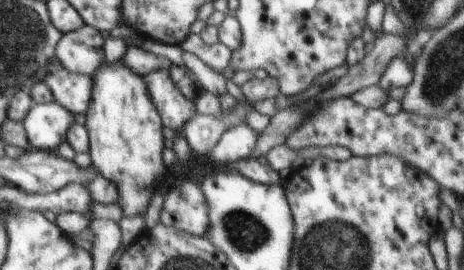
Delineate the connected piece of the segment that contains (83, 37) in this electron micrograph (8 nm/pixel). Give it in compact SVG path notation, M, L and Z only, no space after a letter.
M83 25L77 30L62 34L56 46L56 58L69 72L73 74L93 75L104 62L104 40L106 35L96 28Z

